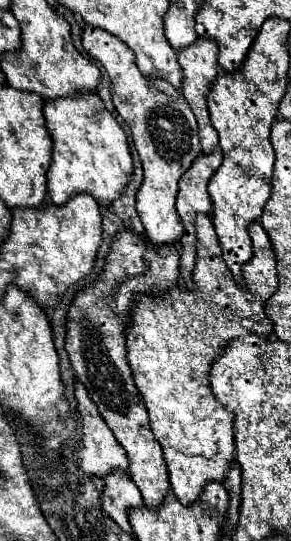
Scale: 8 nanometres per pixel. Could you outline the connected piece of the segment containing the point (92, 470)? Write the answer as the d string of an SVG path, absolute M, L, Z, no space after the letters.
M75 382L75 400L77 400L77 410L81 414L81 448L77 450L79 454L79 466L85 474L89 476L101 476L105 478L113 468L119 468L119 470L125 470L127 472L127 466L129 466L129 460L127 460L127 454L125 450L121 448L121 444L115 440L113 432L109 430L109 426L105 424L105 420L101 418L101 414L97 412L97 406L91 402L87 390L83 388L81 382Z

